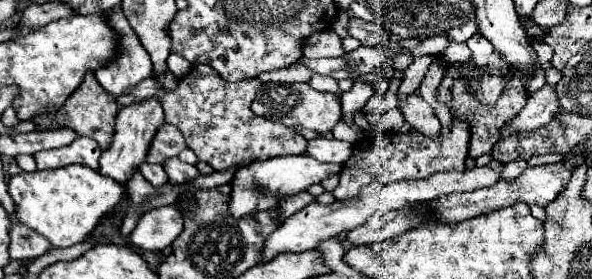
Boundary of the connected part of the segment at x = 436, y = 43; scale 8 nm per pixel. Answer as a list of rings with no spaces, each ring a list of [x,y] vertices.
[[[439,34],[439,36],[433,36],[433,38],[425,38],[417,48],[411,50],[411,54],[413,56],[423,56],[425,50],[427,50],[427,54],[437,54],[437,52],[443,52],[449,42],[451,40],[449,40],[447,34]]]

